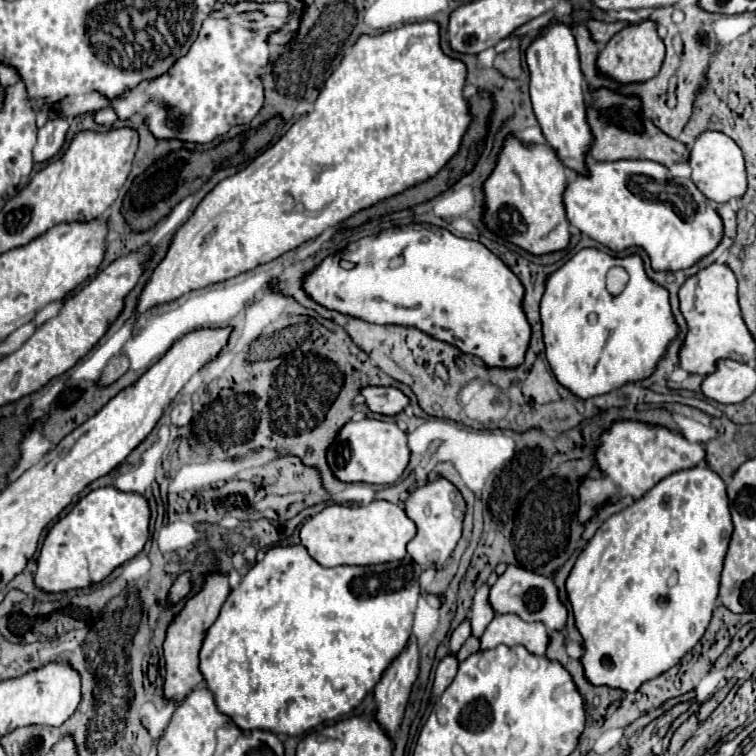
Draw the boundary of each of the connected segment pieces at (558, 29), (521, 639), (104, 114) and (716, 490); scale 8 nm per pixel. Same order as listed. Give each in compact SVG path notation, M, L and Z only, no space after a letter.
M564 23L544 27L526 49L526 63L530 69L530 97L536 119L548 145L554 147L566 167L576 173L586 173L586 153L592 145L592 133L584 123L584 75L580 71L578 47L572 29Z
M496 615L480 637L480 651L498 645L524 645L532 655L544 655L548 647L548 631L542 623L528 623L518 615Z
M106 108L98 111L94 116L94 120L99 125L111 128L117 120L117 115L112 108Z
M708 465L668 475L642 499L614 513L598 527L566 579L574 623L584 639L580 663L592 685L636 691L642 683L674 667L700 641L716 607L720 571L730 535L732 519L726 485Z

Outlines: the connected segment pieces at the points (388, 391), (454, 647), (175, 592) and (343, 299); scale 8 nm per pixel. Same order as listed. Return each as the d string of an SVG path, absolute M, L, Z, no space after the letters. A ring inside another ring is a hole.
M364 387L360 391L366 399L366 405L380 415L398 415L408 405L408 397L394 387Z
M466 617L452 633L450 637L450 653L456 655L456 651L462 647L462 643L468 639L468 635L472 633L472 627L470 627L470 617Z
M184 573L176 579L176 583L172 585L168 597L170 597L170 601L178 601L180 597L188 595L188 591L190 591L190 577L188 577L188 573Z
M422 223L422 225L406 225L406 227L396 227L396 229L386 229L386 231L380 231L378 235L370 235L370 237L364 237L364 239L360 239L356 243L350 243L338 255L326 257L320 263L320 267L306 279L304 289L306 289L306 293L314 301L322 303L328 309L336 309L336 311L340 311L344 315L352 315L352 317L358 317L358 319L364 319L364 321L370 321L370 323L394 323L394 325L418 327L420 331L432 335L432 337L436 337L440 341L446 341L446 343L456 345L464 353L470 353L474 357L480 357L490 367L516 367L516 365L520 365L524 361L524 353L526 353L528 343L530 343L530 325L528 325L526 315L524 315L522 305L520 305L522 303L522 297L524 297L524 287L518 281L518 277L492 251L488 251L482 243L456 237L448 229L434 227L434 225L426 225L426 223ZM340 261L348 261L354 267L344 269L344 267L340 267Z

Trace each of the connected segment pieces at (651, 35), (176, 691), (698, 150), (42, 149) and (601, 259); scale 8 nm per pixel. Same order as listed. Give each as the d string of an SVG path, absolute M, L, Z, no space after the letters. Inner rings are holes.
M644 19L640 23L626 25L620 33L616 33L606 43L606 47L602 47L596 65L600 73L614 77L620 83L634 83L634 81L652 79L660 71L662 59L664 59L664 41L658 35L658 27L654 21Z
M210 571L204 575L204 585L198 593L194 593L182 611L172 619L172 623L166 629L164 639L164 659L166 659L166 683L164 683L164 695L166 699L184 699L194 687L198 687L204 679L198 671L198 651L200 651L200 639L204 637L204 631L210 627L210 623L220 613L220 607L224 599L230 593L228 575L220 571Z
M704 131L690 147L690 165L694 185L712 201L726 203L732 197L740 197L746 191L746 171L740 147L720 131Z
M66 119L48 121L38 131L38 141L34 145L34 161L36 163L44 163L44 161L52 159L62 149L68 129L70 129L70 125L68 125Z
M582 249L572 259L568 259L558 271L554 271L546 281L546 293L540 305L542 333L546 345L546 359L556 375L556 379L580 399L592 395L602 395L628 381L646 379L658 359L664 355L668 343L676 337L678 325L670 313L668 291L652 281L644 271L644 261L638 253L626 257L614 257L598 249ZM622 265L630 273L626 289L618 295L612 295L606 289L606 273L610 267Z

